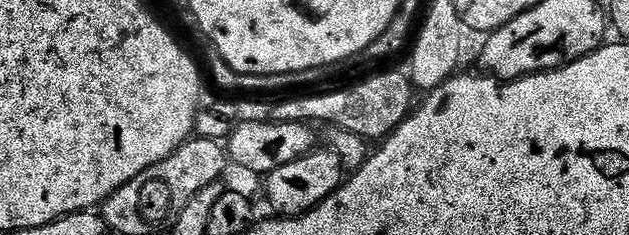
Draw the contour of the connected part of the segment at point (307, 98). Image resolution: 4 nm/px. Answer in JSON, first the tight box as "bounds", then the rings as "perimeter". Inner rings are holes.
{"bounds":[272,70,415,141],"perimeter":[[[404,70],[401,71],[381,71],[378,75],[355,84],[354,87],[345,87],[342,91],[329,91],[326,95],[306,93],[274,102],[272,122],[308,124],[309,118],[313,118],[314,124],[330,122],[366,141],[384,141],[400,127],[415,107],[413,82]]]}

